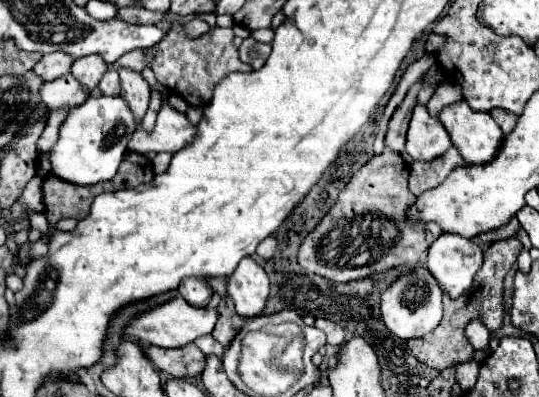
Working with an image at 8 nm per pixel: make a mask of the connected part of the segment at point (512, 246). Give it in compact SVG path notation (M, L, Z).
M507 239L507 241L497 241L493 243L489 249L483 251L483 265L475 275L473 287L463 293L459 299L451 299L447 293L443 293L443 305L445 305L445 315L441 319L441 323L427 335L419 337L419 339L409 339L407 347L413 353L413 357L417 357L421 363L425 363L431 369L443 371L447 367L455 367L459 363L467 363L473 359L475 349L471 347L471 343L465 337L465 327L469 321L479 319L483 321L483 325L487 325L489 331L497 331L503 325L503 281L507 271L513 267L513 263L517 261L517 255L521 253L523 245L519 239Z

